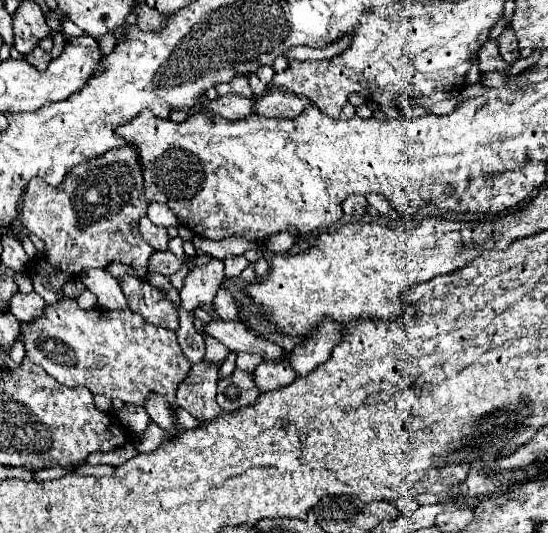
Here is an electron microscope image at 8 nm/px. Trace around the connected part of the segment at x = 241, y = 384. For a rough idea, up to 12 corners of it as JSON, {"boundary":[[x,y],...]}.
{"boundary":[[236,368],[218,380],[224,412],[254,404],[260,390],[254,374]]}

